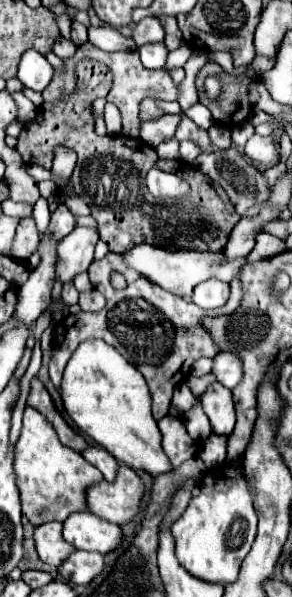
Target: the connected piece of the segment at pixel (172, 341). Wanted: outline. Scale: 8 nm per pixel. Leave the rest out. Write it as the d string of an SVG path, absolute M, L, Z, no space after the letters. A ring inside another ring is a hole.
M108 253L102 261L94 261L88 267L90 281L96 291L100 291L106 297L106 305L100 311L78 311L76 315L68 315L62 321L54 325L54 349L50 359L50 379L54 387L60 387L62 371L70 359L70 355L76 351L76 347L86 339L104 339L114 349L120 351L120 355L126 357L128 363L132 363L146 379L152 395L152 413L154 419L162 419L168 413L172 391L182 379L190 375L190 367L200 357L214 357L216 343L212 343L212 337L198 325L202 317L218 317L218 315L230 315L236 311L242 299L240 281L238 275L230 283L232 293L224 307L220 309L200 309L194 303L184 301L182 297L176 297L168 291L164 291L160 285L152 283L144 275L140 275L136 269L128 267L124 257L118 253ZM120 271L128 287L124 291L118 291L110 285L110 273Z

